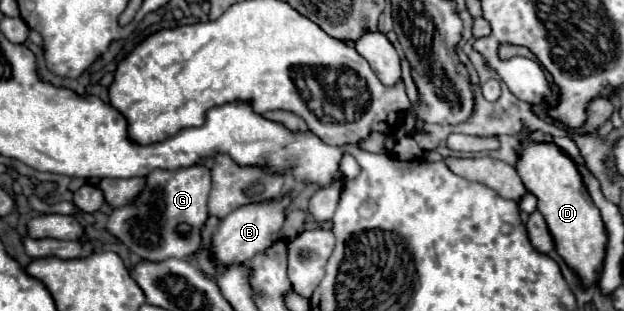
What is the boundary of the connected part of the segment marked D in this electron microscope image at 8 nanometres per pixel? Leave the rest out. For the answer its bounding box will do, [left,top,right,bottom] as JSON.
[517,139,607,289]

